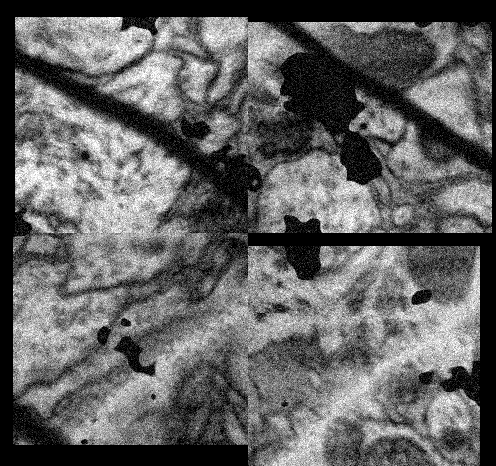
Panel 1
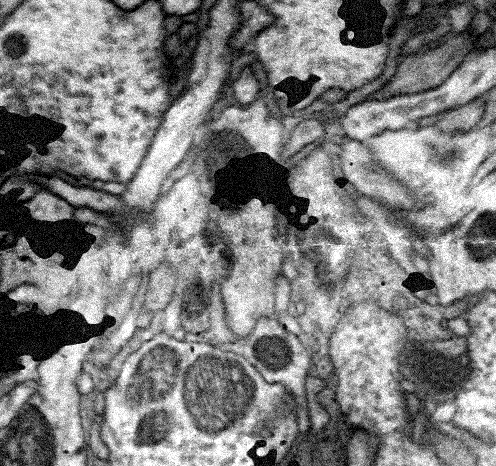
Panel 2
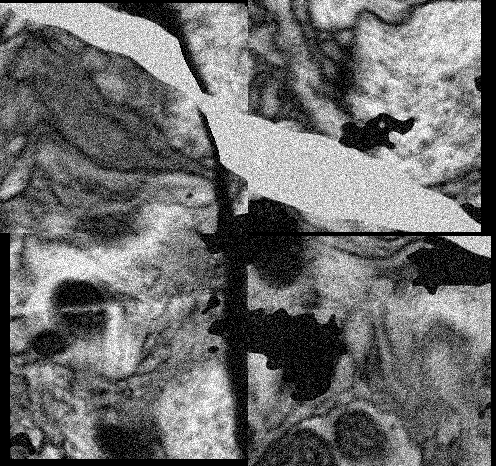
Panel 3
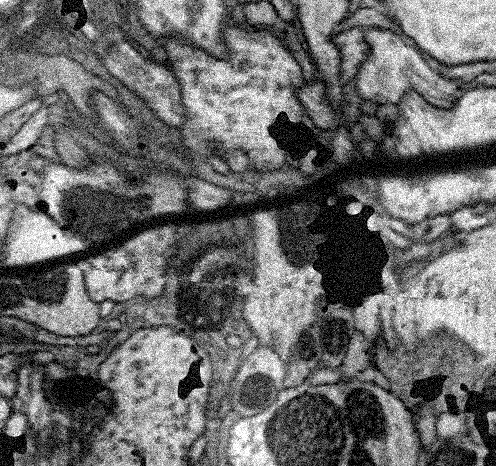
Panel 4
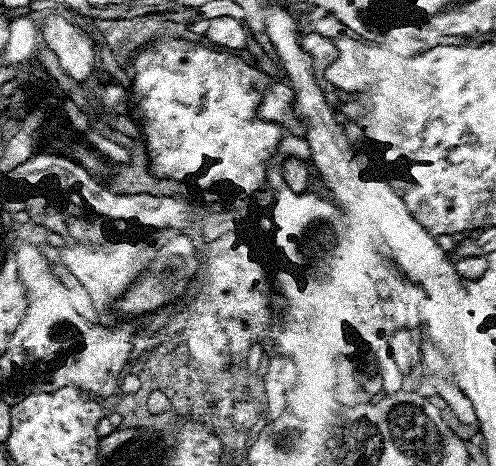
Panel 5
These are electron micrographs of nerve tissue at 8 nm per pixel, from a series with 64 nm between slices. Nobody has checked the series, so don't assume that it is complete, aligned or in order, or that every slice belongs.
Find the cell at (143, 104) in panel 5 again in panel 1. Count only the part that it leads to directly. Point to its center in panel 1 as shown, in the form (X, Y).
(33, 335)

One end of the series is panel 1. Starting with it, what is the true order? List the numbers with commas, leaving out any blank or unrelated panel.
1, 4, 3, 2, 5

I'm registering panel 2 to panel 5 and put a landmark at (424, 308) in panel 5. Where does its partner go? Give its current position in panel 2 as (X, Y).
(134, 256)

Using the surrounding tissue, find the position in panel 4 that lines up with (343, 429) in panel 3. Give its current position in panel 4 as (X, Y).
(354, 406)

